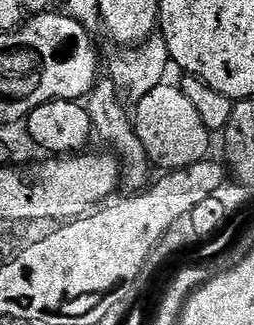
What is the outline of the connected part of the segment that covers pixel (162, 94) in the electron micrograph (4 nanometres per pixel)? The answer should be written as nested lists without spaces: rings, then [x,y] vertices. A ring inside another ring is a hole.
[[[164,85],[153,89],[153,93],[145,93],[145,97],[138,100],[133,107],[133,122],[135,132],[141,141],[141,145],[145,145],[145,153],[148,159],[156,168],[162,169],[164,172],[179,171],[182,167],[188,167],[194,163],[202,163],[208,158],[207,150],[211,147],[212,132],[208,131],[205,121],[201,121],[197,109],[193,109],[193,105],[189,102],[189,97],[185,97],[182,86]]]

